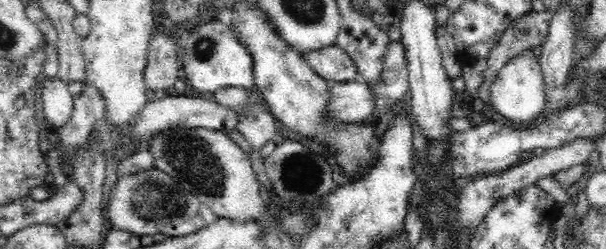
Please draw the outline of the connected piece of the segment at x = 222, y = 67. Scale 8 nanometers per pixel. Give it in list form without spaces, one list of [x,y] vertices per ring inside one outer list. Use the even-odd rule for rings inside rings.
[[[213,20],[189,33],[183,41],[181,77],[190,89],[196,89],[201,97],[211,98],[213,93],[224,86],[249,88],[253,85],[252,60],[250,53],[229,31],[229,25]]]

